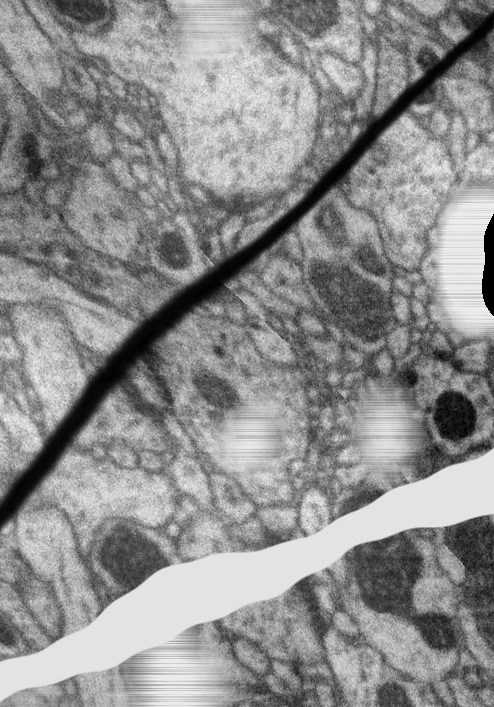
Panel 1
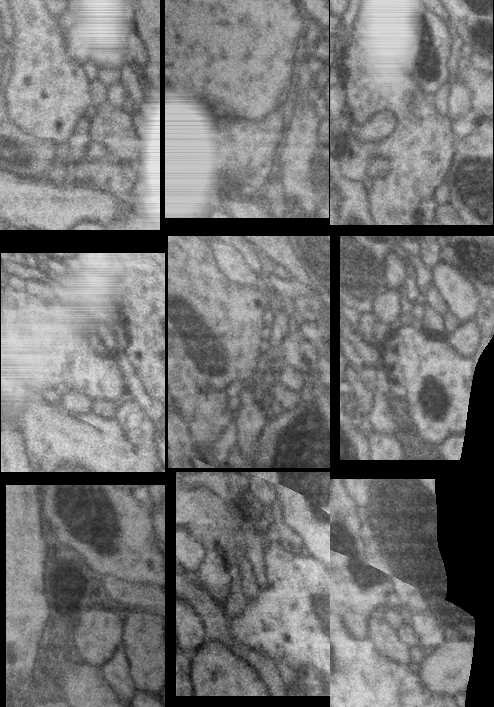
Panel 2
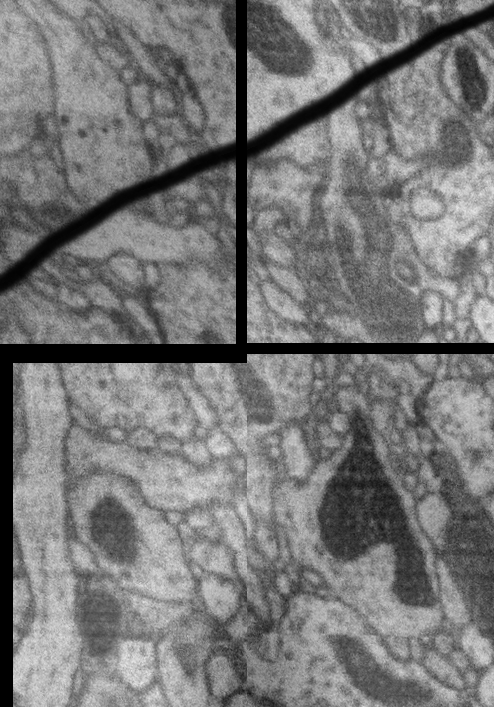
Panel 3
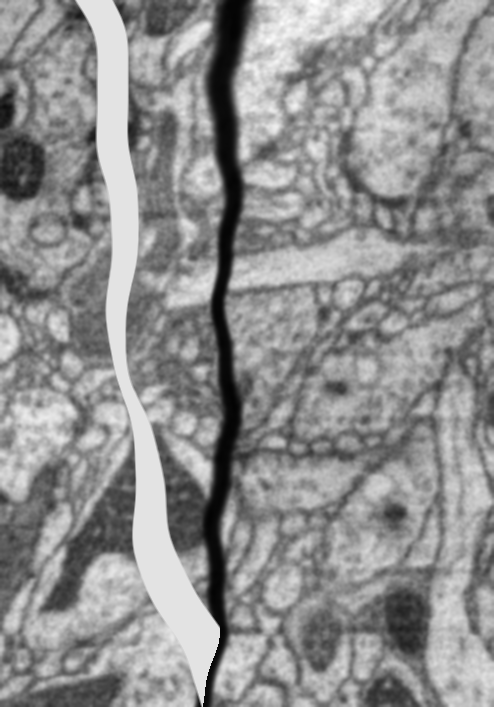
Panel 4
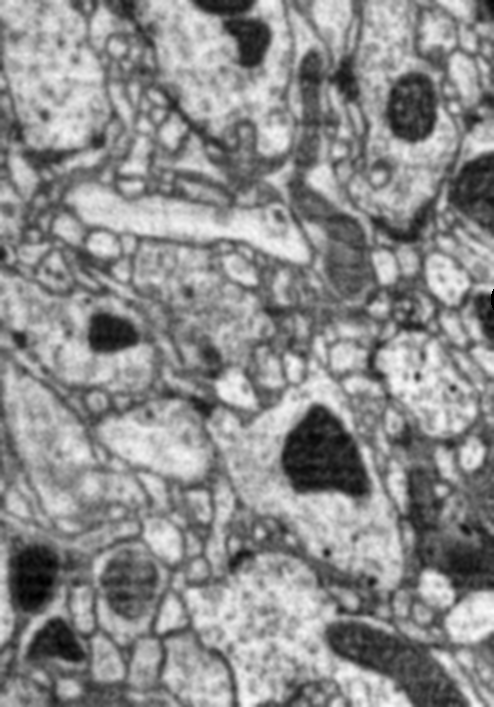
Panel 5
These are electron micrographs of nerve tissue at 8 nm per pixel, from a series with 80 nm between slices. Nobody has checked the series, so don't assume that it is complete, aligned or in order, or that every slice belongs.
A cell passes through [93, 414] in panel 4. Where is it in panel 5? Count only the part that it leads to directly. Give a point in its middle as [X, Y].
[346, 355]

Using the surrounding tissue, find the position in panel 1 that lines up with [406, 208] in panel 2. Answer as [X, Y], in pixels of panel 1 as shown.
[415, 235]

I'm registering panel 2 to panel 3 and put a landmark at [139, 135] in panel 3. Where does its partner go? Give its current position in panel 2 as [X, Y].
[82, 71]

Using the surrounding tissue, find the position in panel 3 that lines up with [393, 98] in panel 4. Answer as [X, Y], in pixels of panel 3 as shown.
[108, 105]

